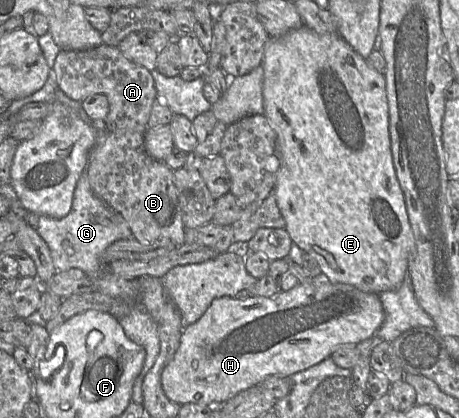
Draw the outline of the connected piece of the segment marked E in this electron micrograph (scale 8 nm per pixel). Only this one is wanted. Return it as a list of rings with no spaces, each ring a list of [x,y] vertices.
[[[303,25],[286,34],[269,38],[262,61],[264,116],[276,134],[275,155],[280,167],[276,173],[274,193],[277,206],[285,220],[285,229],[291,240],[319,264],[322,273],[333,284],[349,284],[357,289],[379,294],[397,290],[408,273],[409,258],[413,252],[414,235],[408,219],[404,194],[396,177],[389,132],[389,106],[385,74],[371,68],[367,60],[357,53],[339,34],[318,34]]]

